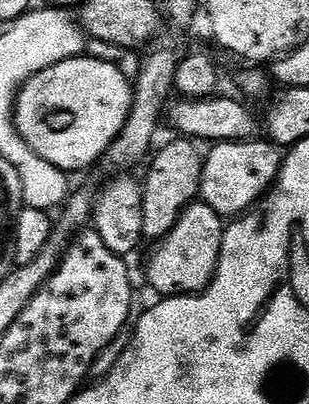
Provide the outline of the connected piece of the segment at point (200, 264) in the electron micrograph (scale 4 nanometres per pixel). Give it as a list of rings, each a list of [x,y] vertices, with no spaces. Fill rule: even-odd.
[[[196,199],[186,206],[178,216],[178,222],[173,225],[166,236],[157,242],[158,250],[150,257],[146,265],[146,277],[156,292],[165,294],[169,291],[174,295],[193,295],[202,293],[214,282],[214,272],[218,270],[218,260],[222,254],[222,235],[224,232],[224,219],[212,207],[208,207],[205,201]]]

